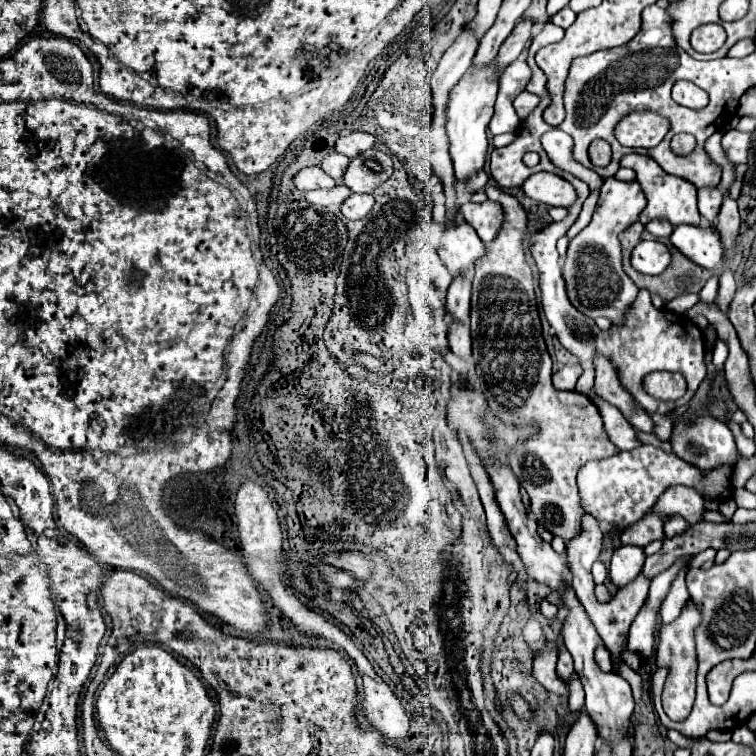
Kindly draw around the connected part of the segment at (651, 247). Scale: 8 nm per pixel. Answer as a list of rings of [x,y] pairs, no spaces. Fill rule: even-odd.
[[[659,240],[639,242],[631,254],[631,264],[641,274],[661,274],[671,264],[669,248]]]

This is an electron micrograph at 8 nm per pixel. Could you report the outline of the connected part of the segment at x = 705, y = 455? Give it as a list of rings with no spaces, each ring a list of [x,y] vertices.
[[[699,416],[697,420],[681,420],[675,424],[673,430],[673,438],[671,438],[671,446],[675,450],[675,454],[701,468],[701,470],[711,470],[711,468],[721,468],[721,466],[735,466],[737,464],[737,446],[735,446],[735,438],[733,432],[729,430],[727,424],[719,422],[717,418],[709,418],[709,416]]]

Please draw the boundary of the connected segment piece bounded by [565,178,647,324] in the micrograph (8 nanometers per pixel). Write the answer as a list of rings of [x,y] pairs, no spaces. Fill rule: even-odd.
[[[607,178],[601,186],[599,202],[593,214],[593,220],[587,228],[581,230],[571,242],[567,250],[567,264],[573,270],[565,270],[565,288],[571,304],[583,312],[589,318],[605,316],[611,318],[613,324],[623,320],[623,312],[629,304],[633,304],[639,288],[629,280],[629,276],[623,272],[621,264],[621,244],[617,240],[617,234],[621,234],[627,226],[631,226],[643,206],[647,204],[643,188],[637,180],[633,182],[621,182],[617,178]]]

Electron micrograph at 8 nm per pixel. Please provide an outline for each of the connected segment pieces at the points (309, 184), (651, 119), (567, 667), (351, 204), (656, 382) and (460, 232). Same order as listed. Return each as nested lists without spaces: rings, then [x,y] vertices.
[[[311,166],[311,168],[303,168],[297,176],[295,176],[295,186],[301,192],[309,192],[309,190],[317,190],[317,188],[333,188],[337,182],[325,174],[321,170],[321,166]]]
[[[631,112],[617,124],[615,136],[623,146],[653,148],[665,138],[667,130],[669,122],[655,112]]]
[[[561,648],[559,652],[559,662],[557,662],[557,674],[565,678],[567,684],[571,684],[571,676],[573,676],[575,668],[573,668],[573,660],[569,654],[565,654],[565,648]]]
[[[351,194],[345,204],[341,206],[341,212],[349,218],[349,220],[359,220],[363,216],[369,214],[369,210],[373,208],[375,198],[371,194]]]
[[[651,372],[643,378],[643,390],[655,400],[675,402],[685,394],[685,378],[671,372]]]
[[[459,220],[453,230],[447,230],[443,234],[437,252],[449,274],[457,278],[471,274],[475,262],[485,256],[485,244],[465,220]]]

